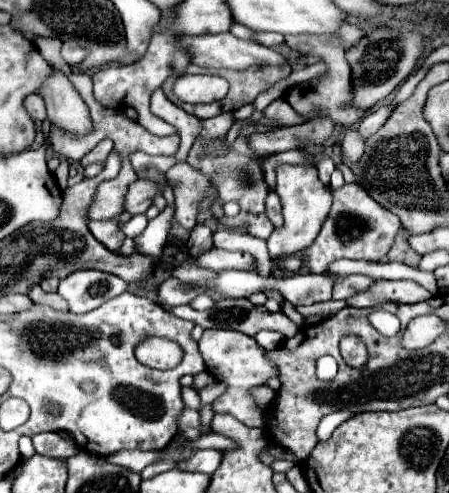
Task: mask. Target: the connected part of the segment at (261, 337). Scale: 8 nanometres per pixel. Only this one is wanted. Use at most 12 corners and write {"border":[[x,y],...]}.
{"border":[[272,331],[256,335],[266,351],[282,345],[284,335]]}

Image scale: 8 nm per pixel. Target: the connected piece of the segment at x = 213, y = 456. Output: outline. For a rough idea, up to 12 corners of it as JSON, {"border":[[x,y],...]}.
{"border":[[198,449],[188,461],[182,471],[212,475],[222,463],[222,451]]}

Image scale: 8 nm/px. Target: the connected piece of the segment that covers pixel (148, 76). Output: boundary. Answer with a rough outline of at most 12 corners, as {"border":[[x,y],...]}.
{"border":[[152,35],[132,65],[108,65],[93,75],[104,107],[134,107],[154,135],[174,135],[152,119],[150,95],[190,65],[176,35]]}

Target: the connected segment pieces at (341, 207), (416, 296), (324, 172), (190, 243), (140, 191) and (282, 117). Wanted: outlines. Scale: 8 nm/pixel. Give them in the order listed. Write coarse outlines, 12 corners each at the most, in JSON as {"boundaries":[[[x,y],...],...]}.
{"boundaries":[[[358,183],[332,209],[304,251],[312,273],[336,259],[380,261],[400,219]],[[378,281],[352,307],[420,303],[432,295],[414,281]],[[330,157],[318,159],[318,169],[320,181],[330,183],[330,175],[336,169]],[[197,224],[186,243],[192,257],[213,246],[213,232]],[[136,181],[126,195],[126,211],[146,213],[164,187],[150,187],[150,181]],[[282,97],[264,109],[264,117],[278,125],[298,125],[304,121]]]}

